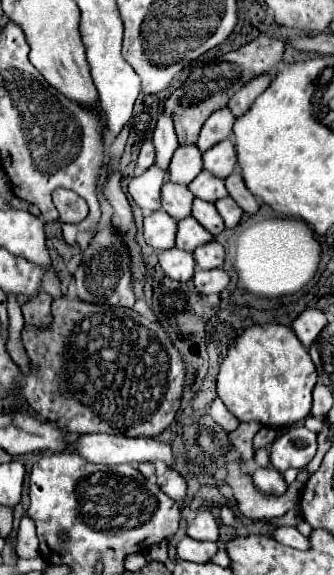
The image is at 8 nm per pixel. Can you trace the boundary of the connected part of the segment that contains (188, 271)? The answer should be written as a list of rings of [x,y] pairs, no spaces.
[[[170,248],[170,250],[164,250],[162,254],[158,254],[158,258],[160,258],[160,266],[162,266],[164,274],[170,276],[172,280],[188,282],[194,276],[196,264],[194,264],[192,254],[178,250],[178,248]]]

